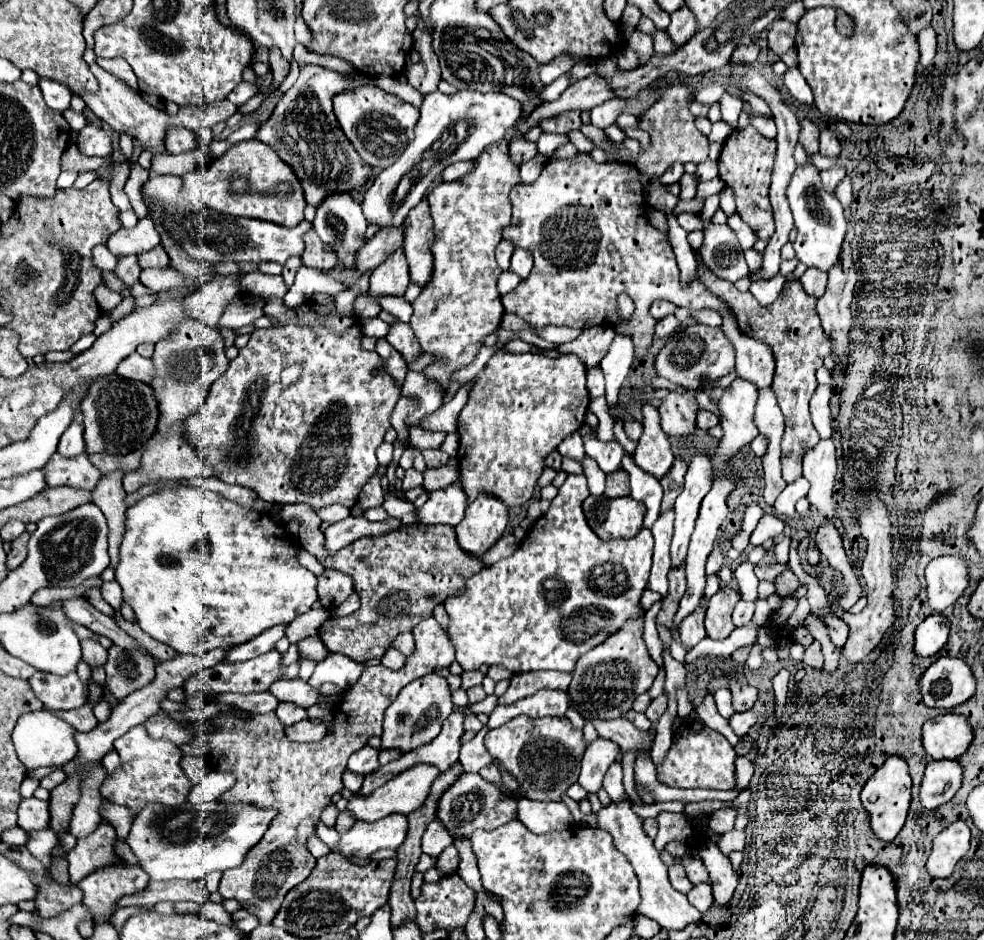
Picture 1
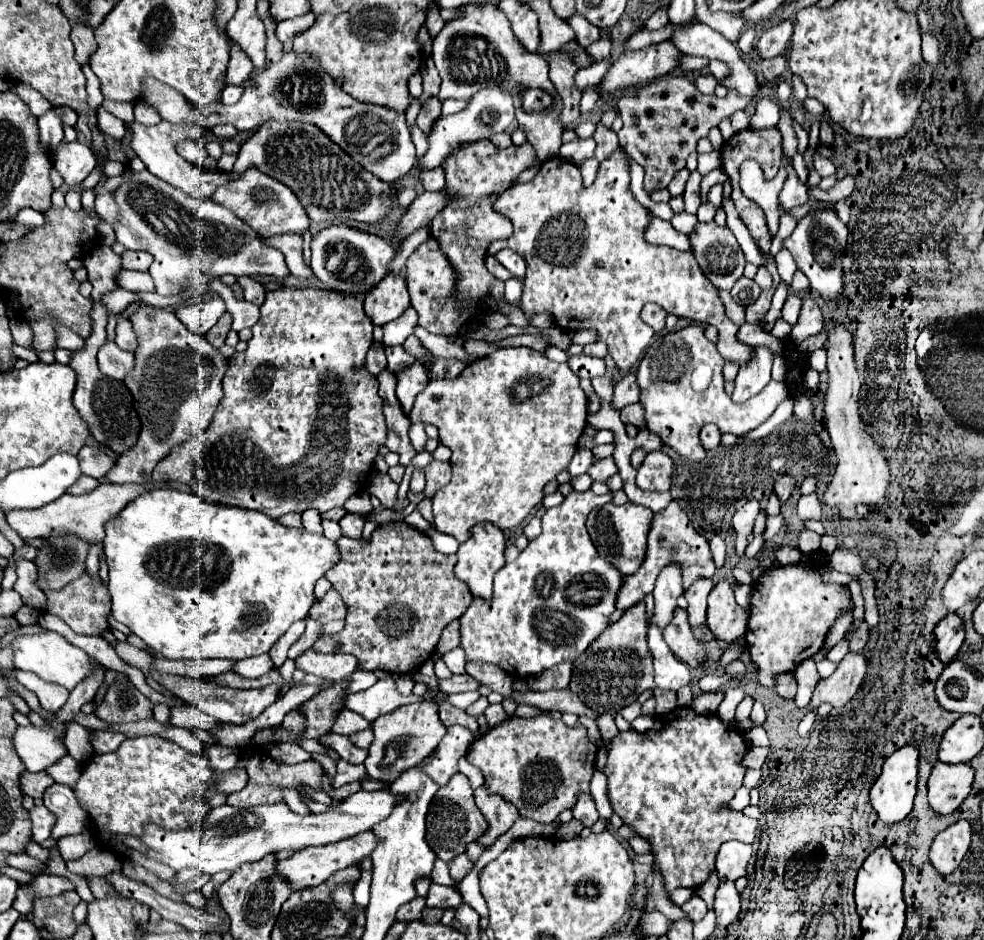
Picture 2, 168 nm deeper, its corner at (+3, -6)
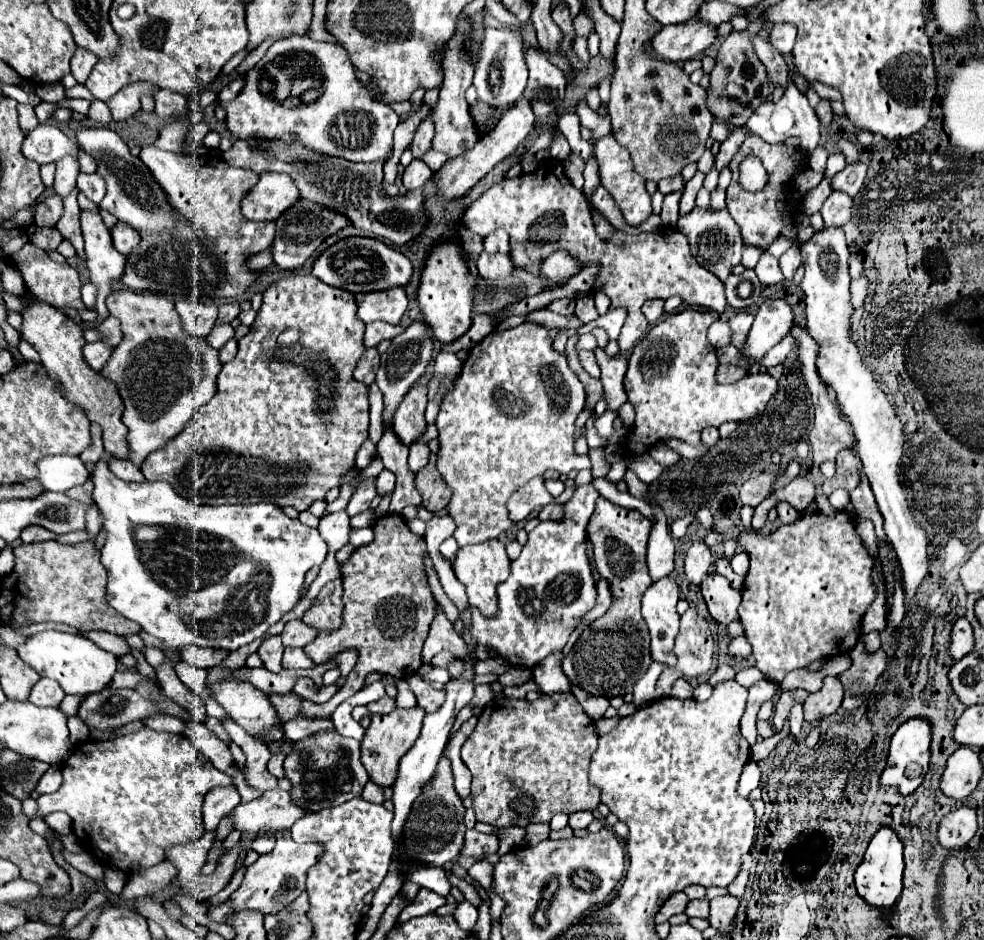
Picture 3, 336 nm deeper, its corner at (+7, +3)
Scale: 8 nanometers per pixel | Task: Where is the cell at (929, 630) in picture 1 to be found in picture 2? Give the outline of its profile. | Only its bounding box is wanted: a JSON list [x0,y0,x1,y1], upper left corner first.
[936,613,964,663]

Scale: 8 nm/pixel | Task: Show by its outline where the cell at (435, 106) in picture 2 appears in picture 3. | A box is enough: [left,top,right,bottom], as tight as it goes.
[412,114,434,158]

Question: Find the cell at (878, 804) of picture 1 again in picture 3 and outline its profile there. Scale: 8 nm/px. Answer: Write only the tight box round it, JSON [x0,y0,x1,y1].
[880,718,930,796]

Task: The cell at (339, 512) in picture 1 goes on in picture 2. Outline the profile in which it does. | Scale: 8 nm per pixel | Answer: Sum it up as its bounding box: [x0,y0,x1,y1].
[302,509,322,535]

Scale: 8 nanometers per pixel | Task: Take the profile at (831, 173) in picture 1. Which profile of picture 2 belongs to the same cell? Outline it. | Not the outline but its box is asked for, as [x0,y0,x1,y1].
[814,151,836,177]

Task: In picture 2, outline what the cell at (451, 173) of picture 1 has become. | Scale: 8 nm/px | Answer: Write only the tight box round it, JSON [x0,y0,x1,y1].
[420,167,444,191]

